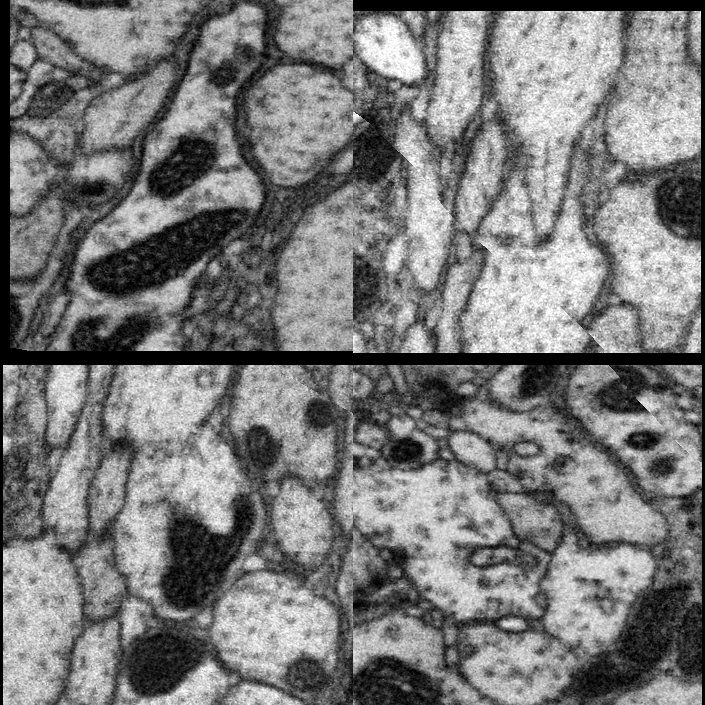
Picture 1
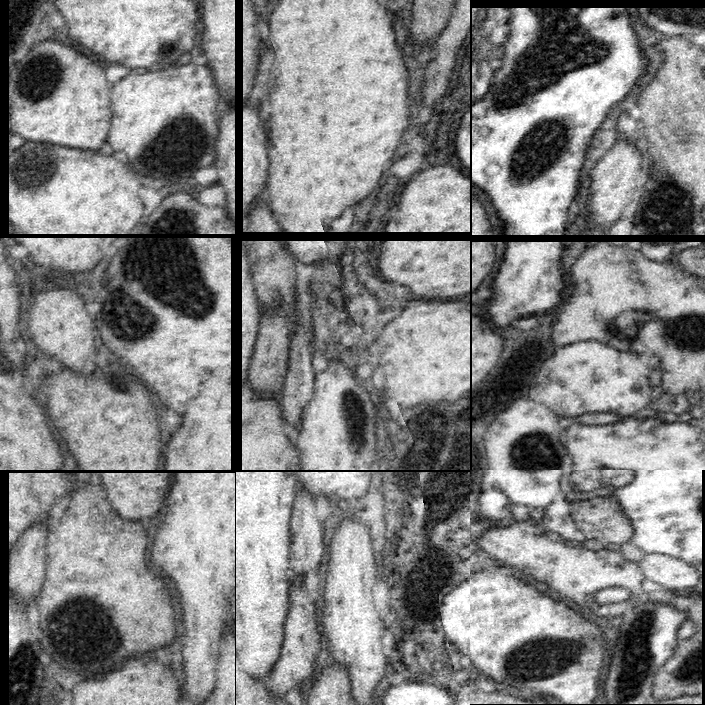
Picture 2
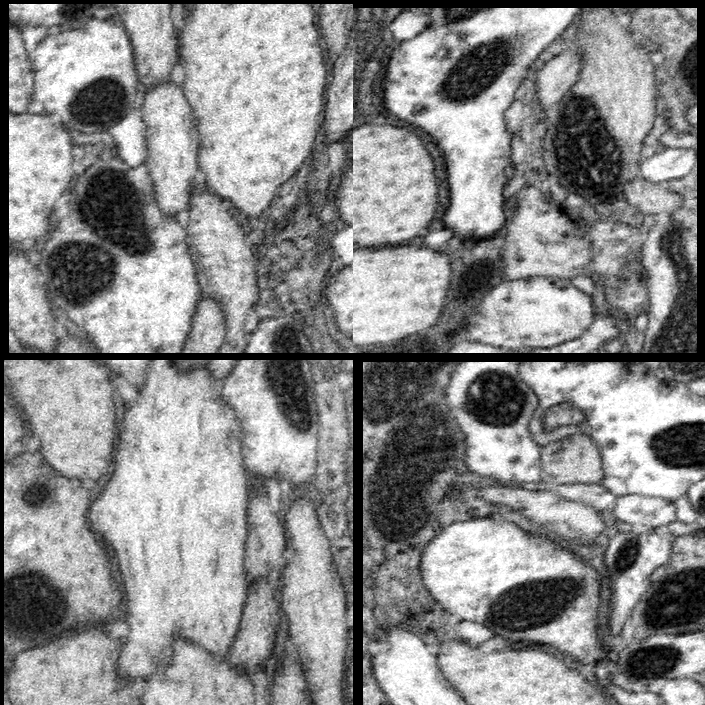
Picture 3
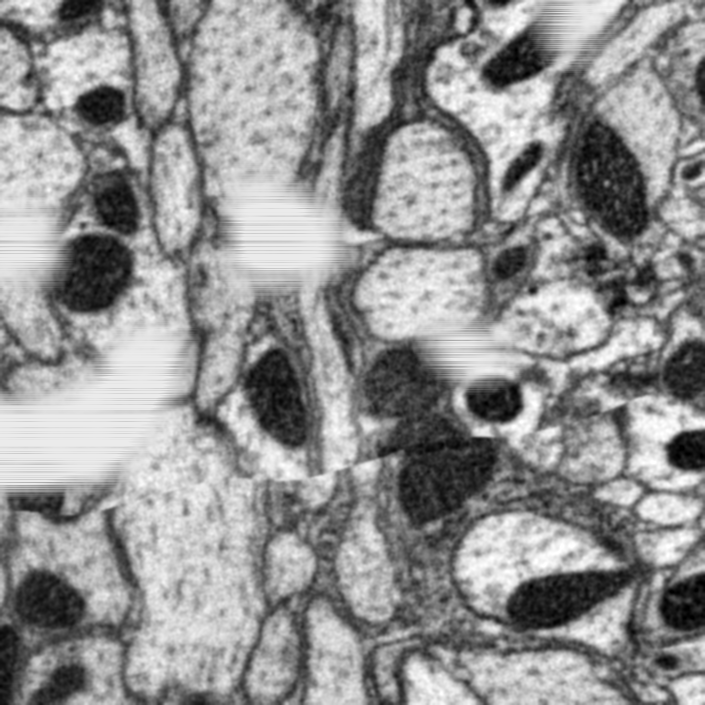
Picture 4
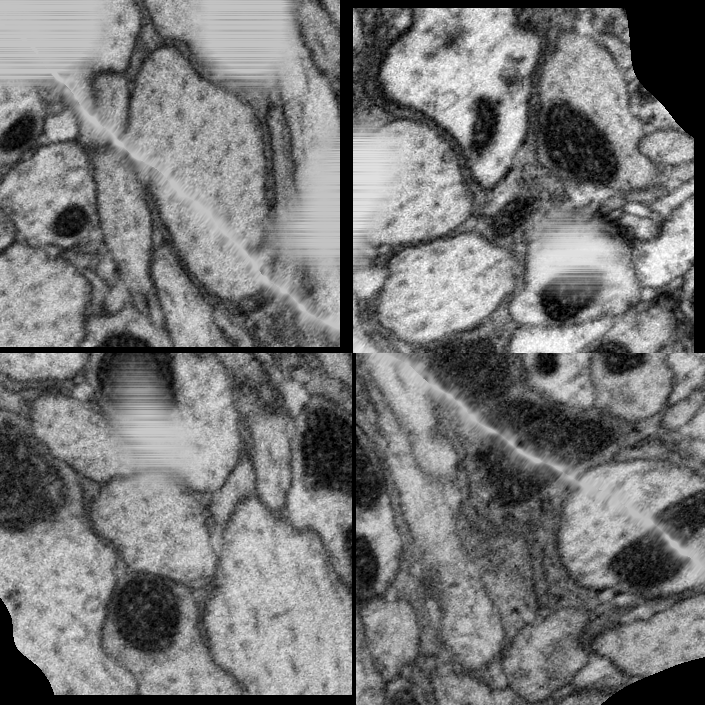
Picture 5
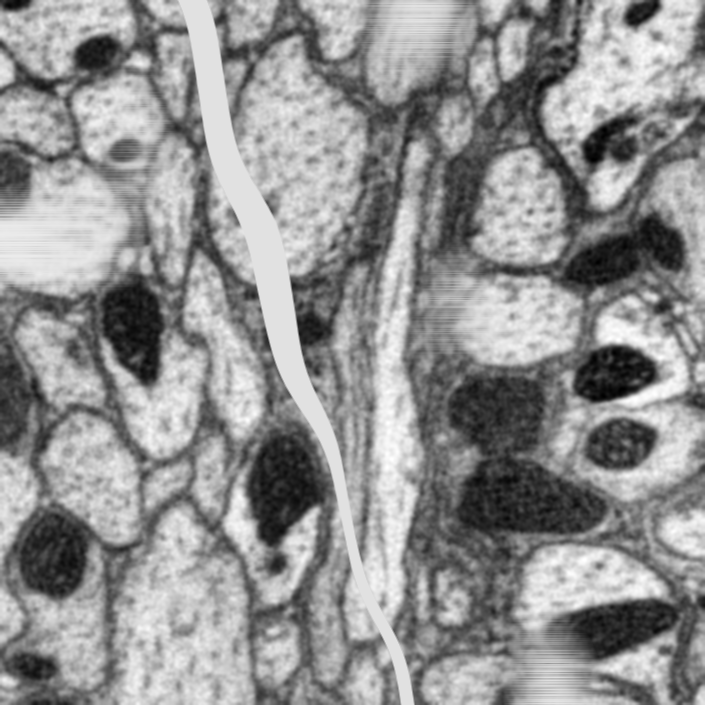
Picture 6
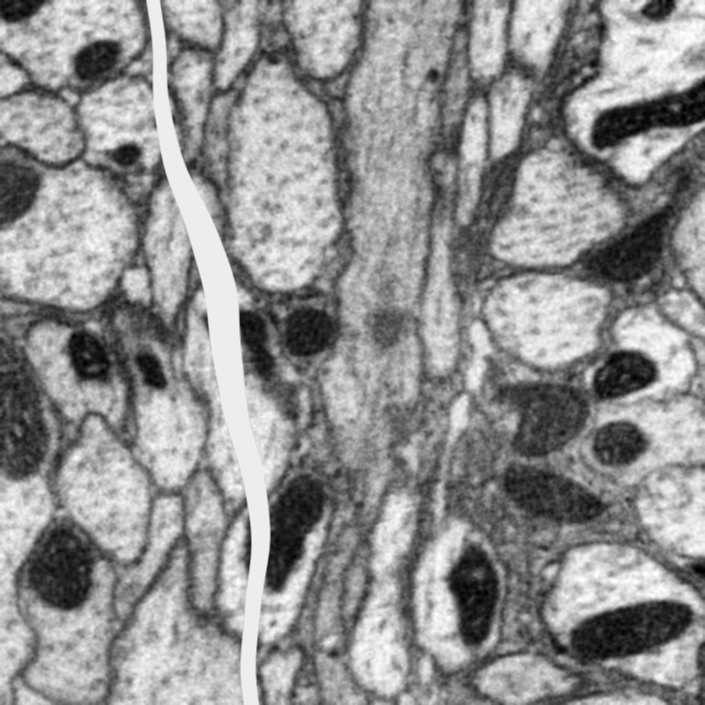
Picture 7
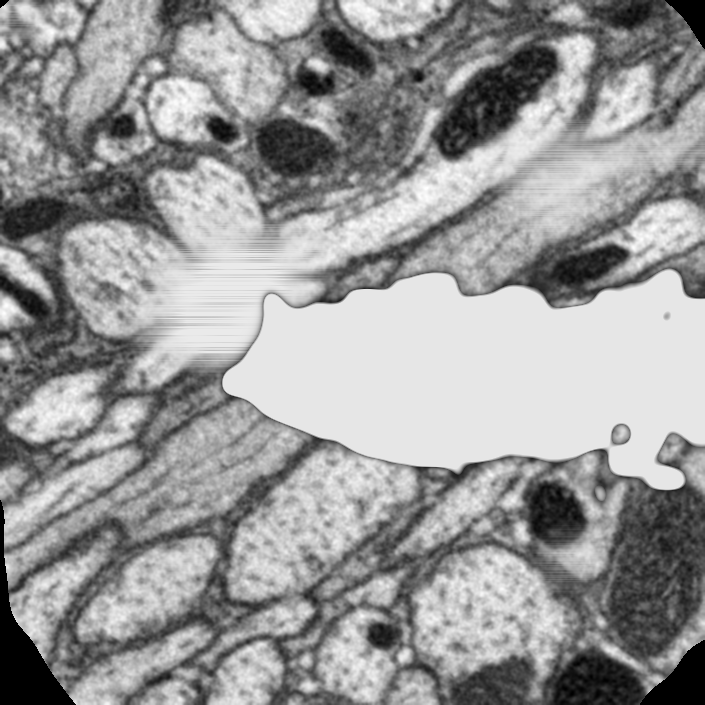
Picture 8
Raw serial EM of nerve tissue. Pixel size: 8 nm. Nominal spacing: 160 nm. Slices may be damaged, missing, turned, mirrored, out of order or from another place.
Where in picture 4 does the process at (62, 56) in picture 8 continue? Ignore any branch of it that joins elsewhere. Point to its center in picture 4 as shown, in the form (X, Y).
(686, 218)

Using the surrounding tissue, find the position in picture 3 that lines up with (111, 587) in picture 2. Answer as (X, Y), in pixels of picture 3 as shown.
(54, 537)

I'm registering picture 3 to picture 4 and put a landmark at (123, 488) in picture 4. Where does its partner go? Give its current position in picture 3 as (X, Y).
(130, 497)

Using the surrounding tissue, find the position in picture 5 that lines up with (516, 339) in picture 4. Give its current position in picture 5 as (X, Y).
(525, 311)

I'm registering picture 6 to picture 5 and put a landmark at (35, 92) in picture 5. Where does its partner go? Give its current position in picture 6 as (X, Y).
(134, 8)

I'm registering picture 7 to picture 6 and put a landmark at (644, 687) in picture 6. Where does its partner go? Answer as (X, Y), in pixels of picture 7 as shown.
(652, 688)

